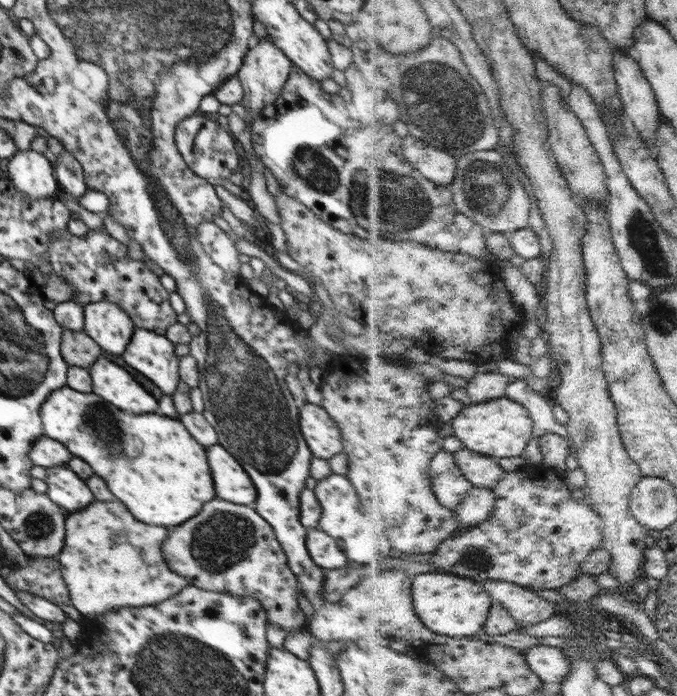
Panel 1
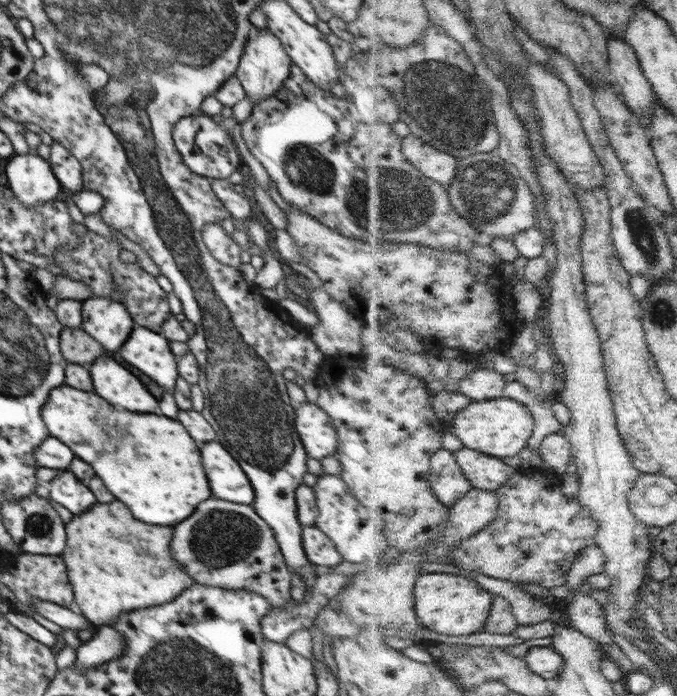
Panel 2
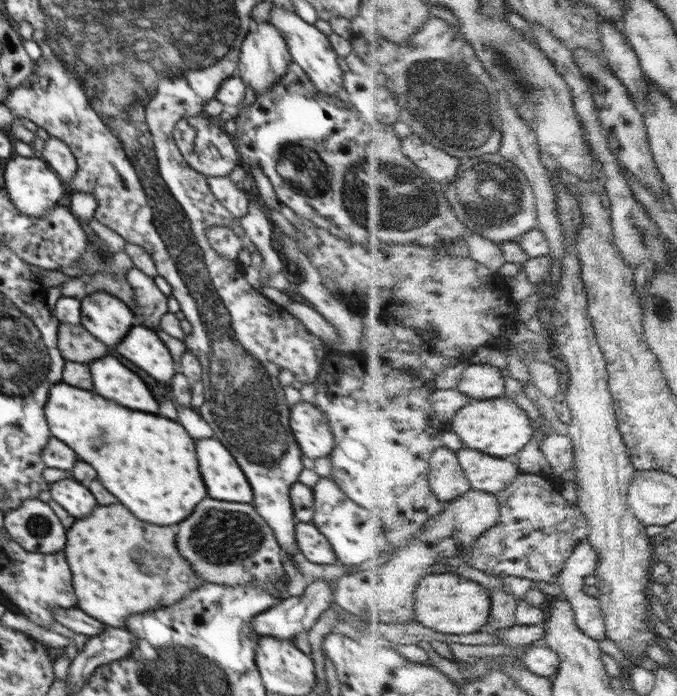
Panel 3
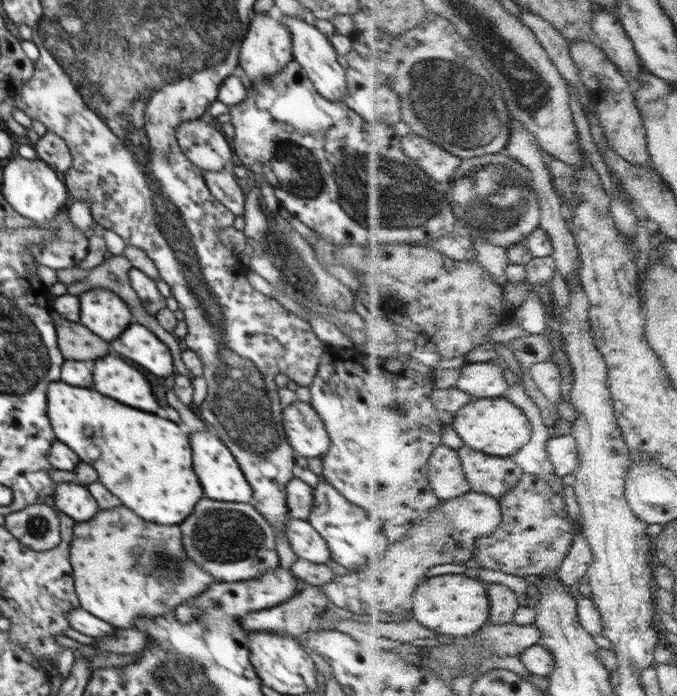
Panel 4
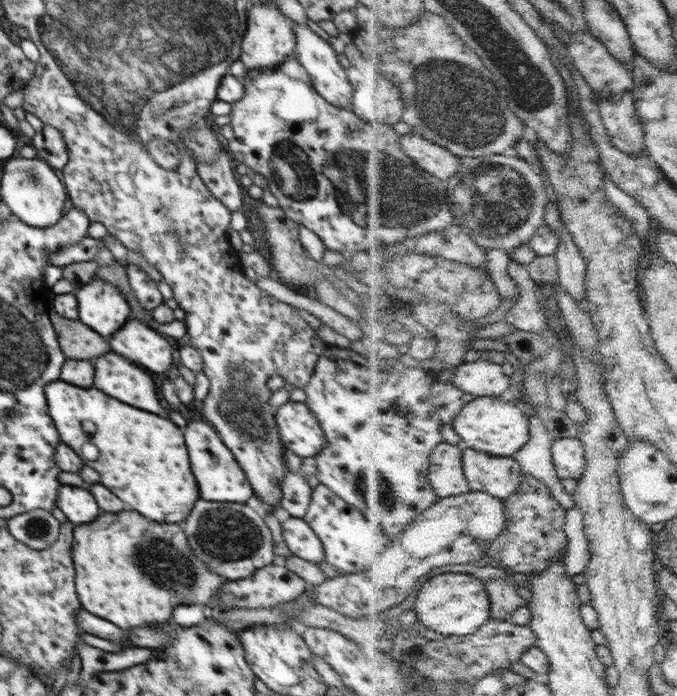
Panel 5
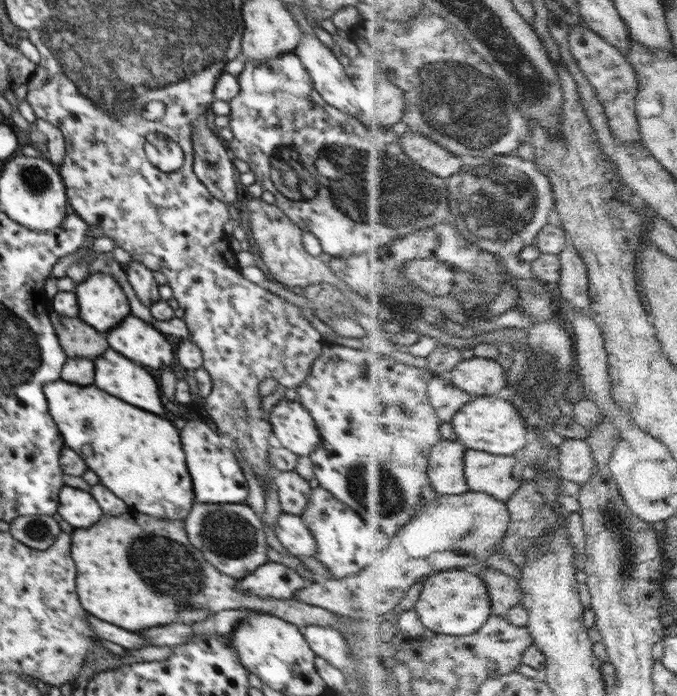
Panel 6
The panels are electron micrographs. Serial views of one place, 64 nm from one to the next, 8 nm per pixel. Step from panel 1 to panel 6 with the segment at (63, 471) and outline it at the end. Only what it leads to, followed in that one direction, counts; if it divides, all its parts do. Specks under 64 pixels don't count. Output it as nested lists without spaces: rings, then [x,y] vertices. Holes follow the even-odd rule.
[[[68,485],[60,489],[57,512],[74,529],[90,528],[102,518],[100,506],[88,492]]]

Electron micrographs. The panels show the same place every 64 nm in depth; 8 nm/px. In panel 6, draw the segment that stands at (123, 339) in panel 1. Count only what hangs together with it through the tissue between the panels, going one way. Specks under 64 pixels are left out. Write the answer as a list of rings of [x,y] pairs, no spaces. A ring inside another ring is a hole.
[[[107,271],[89,274],[75,286],[79,317],[98,332],[108,332],[131,314],[122,287]]]

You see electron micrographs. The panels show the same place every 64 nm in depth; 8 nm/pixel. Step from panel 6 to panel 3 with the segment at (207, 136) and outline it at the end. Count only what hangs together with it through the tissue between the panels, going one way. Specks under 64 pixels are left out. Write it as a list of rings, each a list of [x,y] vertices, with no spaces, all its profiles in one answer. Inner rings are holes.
[[[228,174],[222,177],[208,176],[206,180],[214,197],[232,213],[232,216],[240,218],[248,214],[251,189],[241,191]]]

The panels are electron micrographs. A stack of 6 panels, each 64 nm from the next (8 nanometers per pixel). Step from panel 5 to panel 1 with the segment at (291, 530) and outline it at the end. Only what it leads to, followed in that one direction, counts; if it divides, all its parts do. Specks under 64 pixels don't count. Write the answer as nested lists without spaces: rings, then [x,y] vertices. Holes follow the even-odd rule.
[[[319,528],[308,529],[306,546],[312,560],[326,570],[346,567],[349,562],[335,540]]]

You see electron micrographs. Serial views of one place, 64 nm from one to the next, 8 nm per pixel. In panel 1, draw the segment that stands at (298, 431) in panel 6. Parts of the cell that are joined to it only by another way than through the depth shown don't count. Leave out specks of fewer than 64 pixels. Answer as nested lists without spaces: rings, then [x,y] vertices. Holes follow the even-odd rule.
[[[306,402],[299,408],[299,425],[314,457],[328,460],[343,452],[340,427],[324,407]]]

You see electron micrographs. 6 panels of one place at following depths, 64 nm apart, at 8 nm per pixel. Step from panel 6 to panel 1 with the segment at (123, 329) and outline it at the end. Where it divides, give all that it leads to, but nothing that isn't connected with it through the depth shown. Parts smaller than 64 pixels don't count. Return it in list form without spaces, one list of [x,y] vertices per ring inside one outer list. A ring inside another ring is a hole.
[[[135,327],[132,340],[124,352],[124,362],[150,378],[164,395],[174,394],[179,377],[179,357],[175,344],[164,335]]]

